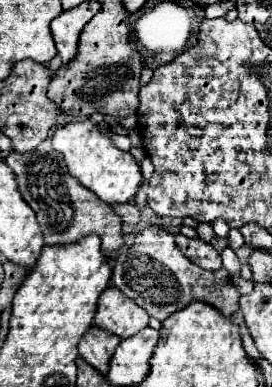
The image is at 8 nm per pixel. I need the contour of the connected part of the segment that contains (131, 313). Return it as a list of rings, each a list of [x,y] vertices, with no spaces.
[[[107,287],[99,297],[95,325],[121,339],[127,339],[149,325],[149,315],[145,309],[135,305],[135,301],[123,297],[119,289]]]

